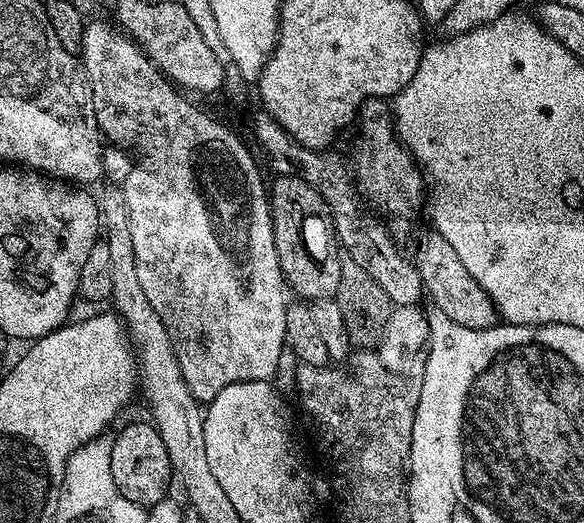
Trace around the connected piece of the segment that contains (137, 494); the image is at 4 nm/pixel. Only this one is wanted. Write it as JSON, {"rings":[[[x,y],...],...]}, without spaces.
{"rings":[[[152,423],[129,424],[118,436],[112,437],[112,442],[111,478],[115,478],[115,486],[119,486],[123,498],[142,506],[152,506],[170,495],[169,480],[174,479],[171,458],[159,430]]]}

